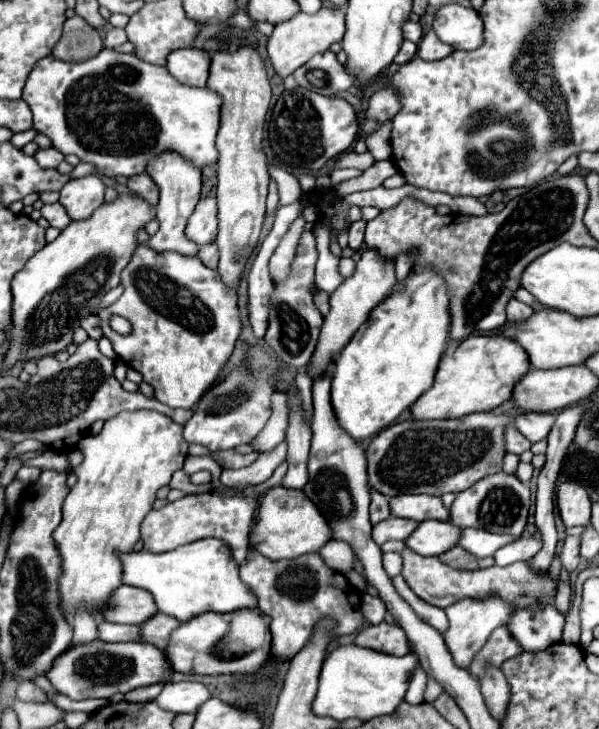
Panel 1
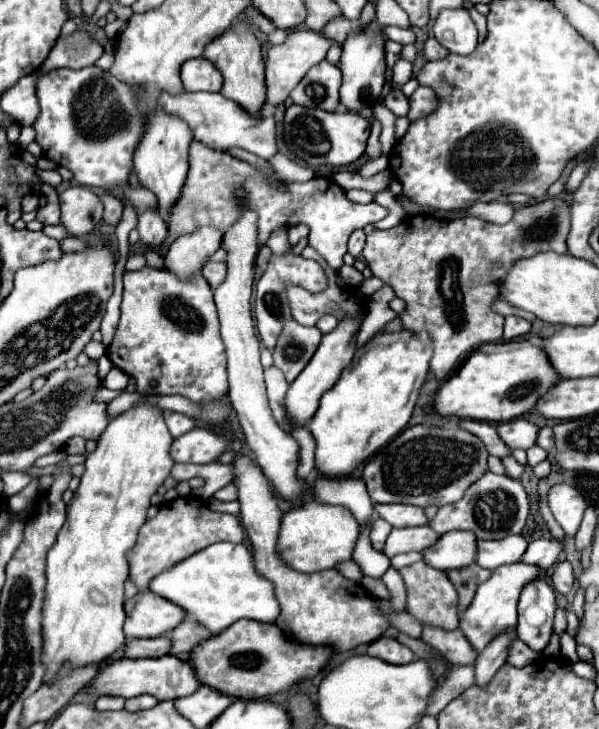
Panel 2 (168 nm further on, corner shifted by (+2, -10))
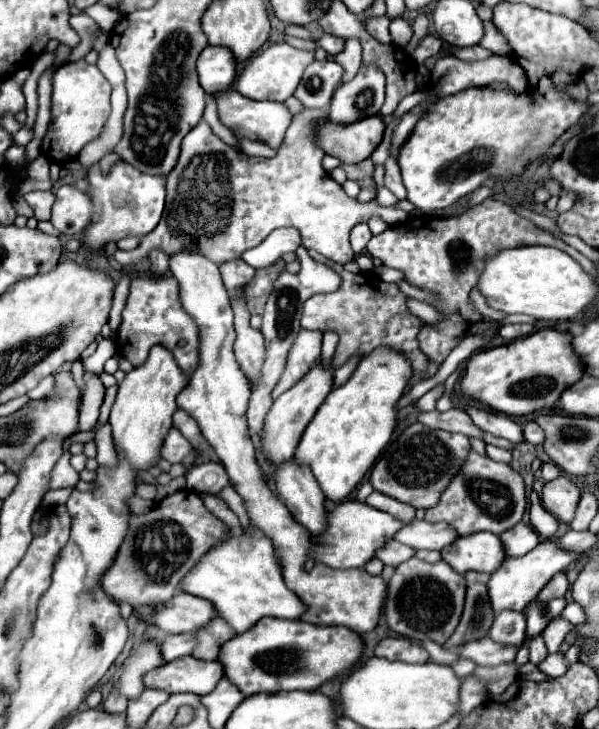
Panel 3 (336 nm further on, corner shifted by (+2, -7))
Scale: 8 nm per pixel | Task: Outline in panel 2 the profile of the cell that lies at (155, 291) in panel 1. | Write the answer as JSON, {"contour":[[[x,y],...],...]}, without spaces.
{"contour":[[[144,266],[136,272],[124,272],[124,292],[120,310],[122,316],[114,340],[108,348],[108,358],[116,368],[124,370],[136,380],[136,388],[140,394],[178,394],[196,404],[214,402],[228,394],[226,350],[220,338],[220,324],[212,300],[212,288],[202,274],[178,278],[170,270],[158,270],[150,266]]]}

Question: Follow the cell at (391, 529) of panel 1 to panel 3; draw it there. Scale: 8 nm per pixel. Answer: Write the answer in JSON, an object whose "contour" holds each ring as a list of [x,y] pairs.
{"contour":[[[412,521],[406,529],[398,531],[396,541],[414,547],[414,549],[438,549],[452,545],[458,539],[458,531],[448,523],[426,523],[426,521]]]}

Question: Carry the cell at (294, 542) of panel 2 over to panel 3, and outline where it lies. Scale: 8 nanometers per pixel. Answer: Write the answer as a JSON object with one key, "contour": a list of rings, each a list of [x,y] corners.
{"contour":[[[344,501],[336,505],[336,509],[330,513],[330,529],[322,537],[314,537],[316,545],[310,555],[310,563],[322,561],[334,569],[354,569],[354,567],[364,567],[378,549],[382,549],[402,527],[408,523],[382,513],[366,503],[358,501]]]}

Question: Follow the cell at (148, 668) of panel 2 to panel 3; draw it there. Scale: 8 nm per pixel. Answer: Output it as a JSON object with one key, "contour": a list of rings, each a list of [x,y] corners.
{"contour":[[[186,657],[170,661],[166,667],[158,667],[158,671],[150,671],[150,675],[146,675],[146,685],[168,693],[208,695],[222,677],[224,673],[218,661],[198,661],[194,657]]]}

